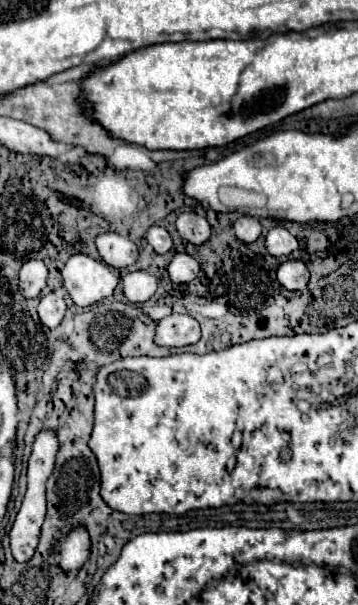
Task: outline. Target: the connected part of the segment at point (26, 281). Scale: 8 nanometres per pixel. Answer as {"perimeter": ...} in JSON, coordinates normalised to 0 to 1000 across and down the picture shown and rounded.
{"perimeter":[[[75,431],[53,448],[53,478],[70,494],[103,491],[131,471],[131,441],[120,431]]]}

